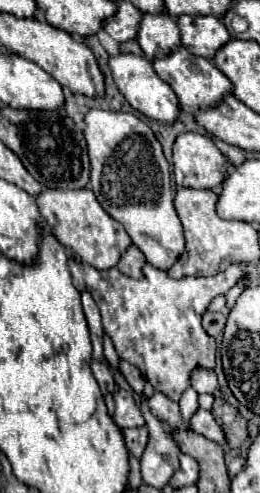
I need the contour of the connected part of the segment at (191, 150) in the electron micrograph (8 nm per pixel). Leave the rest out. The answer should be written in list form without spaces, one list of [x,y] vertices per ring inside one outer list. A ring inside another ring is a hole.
[[[197,132],[179,134],[175,144],[173,144],[173,174],[175,174],[175,184],[177,186],[209,188],[209,190],[219,188],[221,182],[223,182],[223,166],[225,164],[227,164],[227,160],[215,148],[213,140],[197,134]]]

